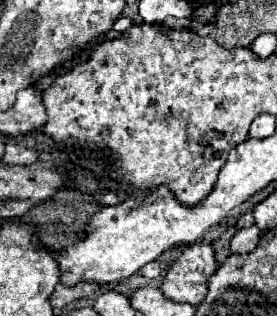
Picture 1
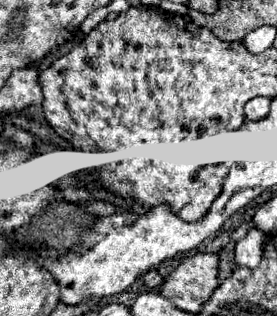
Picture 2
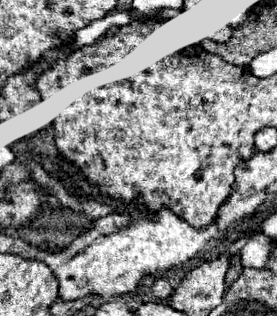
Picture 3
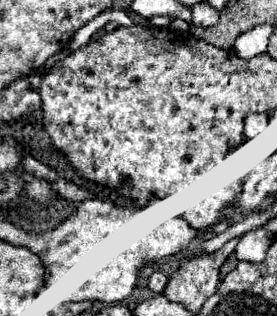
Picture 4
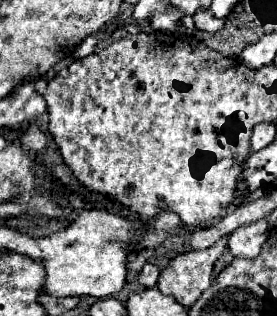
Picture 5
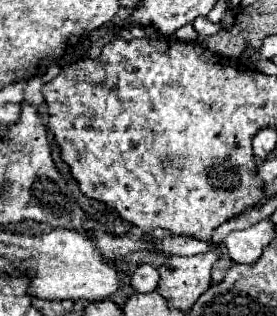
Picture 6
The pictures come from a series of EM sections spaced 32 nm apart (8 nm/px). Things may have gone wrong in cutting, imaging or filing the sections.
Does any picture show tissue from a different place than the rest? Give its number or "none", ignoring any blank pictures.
none

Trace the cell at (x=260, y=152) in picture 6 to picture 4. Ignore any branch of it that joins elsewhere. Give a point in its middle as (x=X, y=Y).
(x=257, y=123)

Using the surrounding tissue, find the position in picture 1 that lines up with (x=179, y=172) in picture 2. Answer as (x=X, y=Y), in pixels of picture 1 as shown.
(x=176, y=161)

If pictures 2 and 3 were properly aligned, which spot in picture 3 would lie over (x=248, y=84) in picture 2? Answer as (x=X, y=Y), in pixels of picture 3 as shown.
(x=258, y=110)

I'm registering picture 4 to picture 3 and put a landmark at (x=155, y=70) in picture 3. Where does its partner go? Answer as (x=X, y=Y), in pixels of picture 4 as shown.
(x=145, y=56)

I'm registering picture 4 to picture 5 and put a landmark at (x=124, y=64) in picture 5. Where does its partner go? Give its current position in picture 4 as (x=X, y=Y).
(x=118, y=56)

